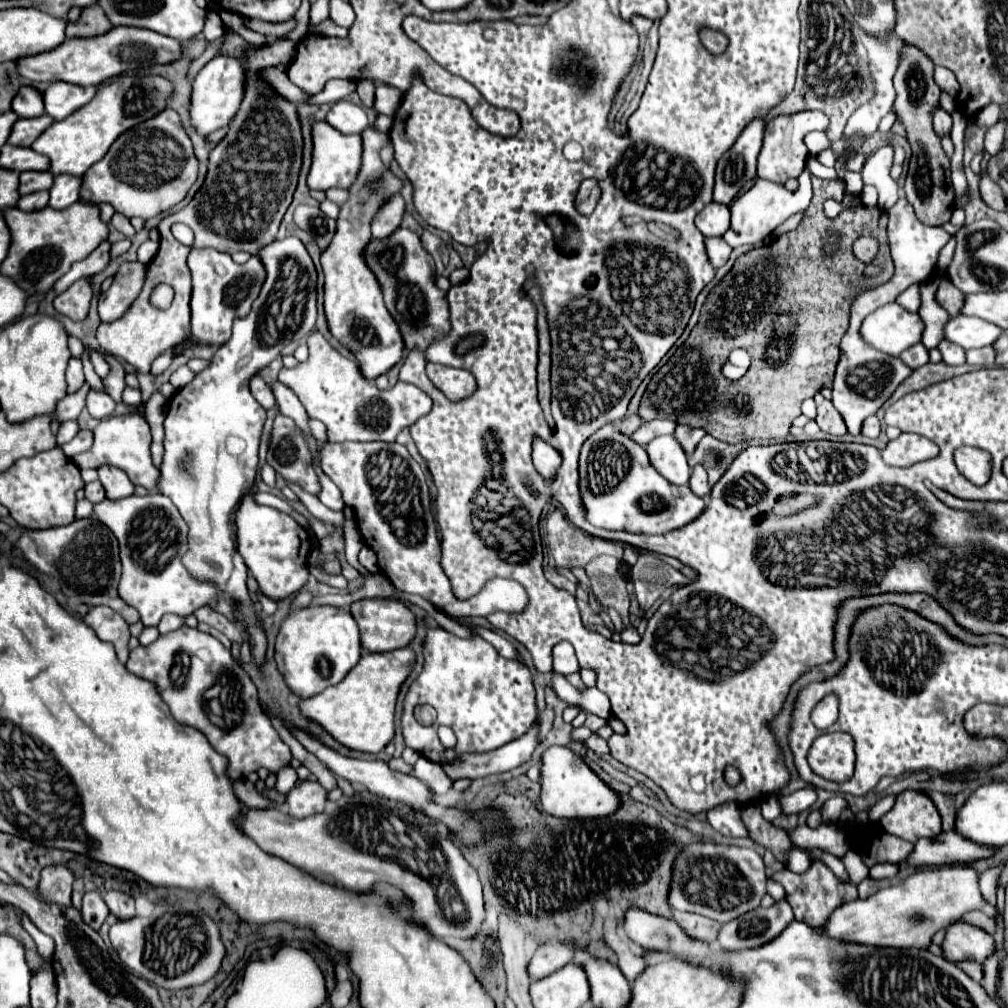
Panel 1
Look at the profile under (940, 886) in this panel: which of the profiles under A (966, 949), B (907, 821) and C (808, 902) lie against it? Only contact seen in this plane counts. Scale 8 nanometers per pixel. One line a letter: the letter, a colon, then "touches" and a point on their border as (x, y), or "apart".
A: touches (953, 922)
B: apart
C: touches (838, 907)

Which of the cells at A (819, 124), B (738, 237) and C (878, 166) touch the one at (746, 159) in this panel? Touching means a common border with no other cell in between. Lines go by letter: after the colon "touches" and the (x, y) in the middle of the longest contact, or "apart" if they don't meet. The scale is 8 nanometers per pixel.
A: touches (759, 151)
B: touches (747, 186)
C: apart

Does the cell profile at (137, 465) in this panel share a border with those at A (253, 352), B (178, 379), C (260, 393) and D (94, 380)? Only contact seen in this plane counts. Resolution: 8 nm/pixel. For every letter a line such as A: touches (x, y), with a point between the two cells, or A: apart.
A: touches (158, 479)
B: apart
C: apart
D: apart

